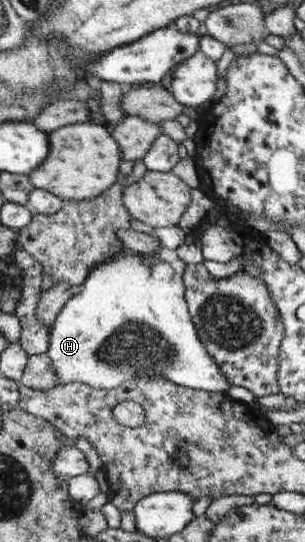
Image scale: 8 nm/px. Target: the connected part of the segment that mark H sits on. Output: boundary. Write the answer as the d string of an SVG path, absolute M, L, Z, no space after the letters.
M125 249L117 258L99 262L89 270L85 282L75 289L71 298L59 310L50 326L49 344L45 352L51 360L52 372L59 380L58 385L77 382L95 389L111 389L134 377L147 380L155 375L177 386L225 394L230 385L217 363L199 342L187 310L185 288L181 281L186 264L175 258L174 262L159 260L145 266L142 262L145 257L145 254Z

